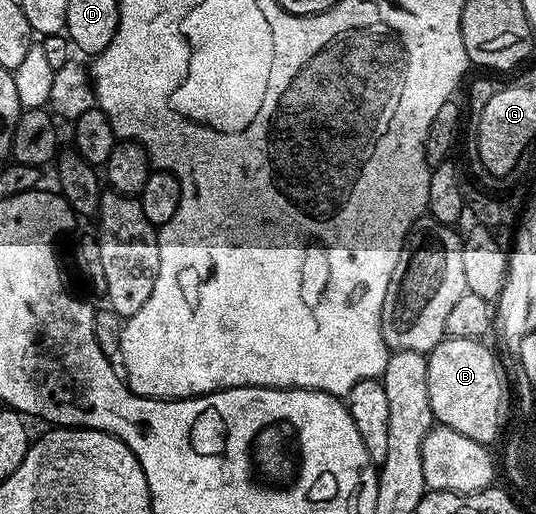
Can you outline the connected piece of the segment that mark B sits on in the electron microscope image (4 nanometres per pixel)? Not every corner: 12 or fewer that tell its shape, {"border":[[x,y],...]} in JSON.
{"border":[[481,340],[427,356],[437,424],[486,446],[501,432],[501,368]]}

